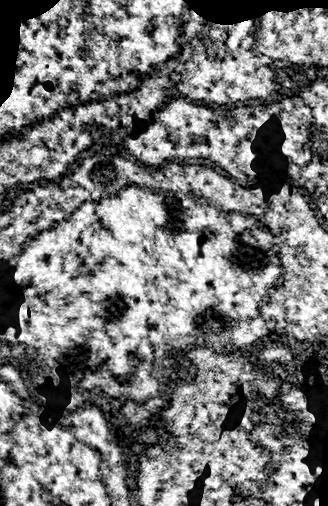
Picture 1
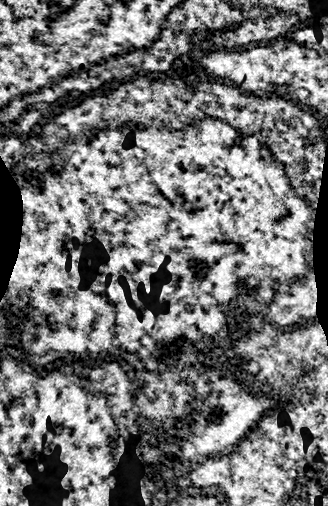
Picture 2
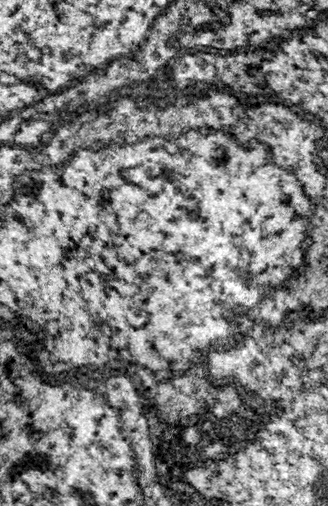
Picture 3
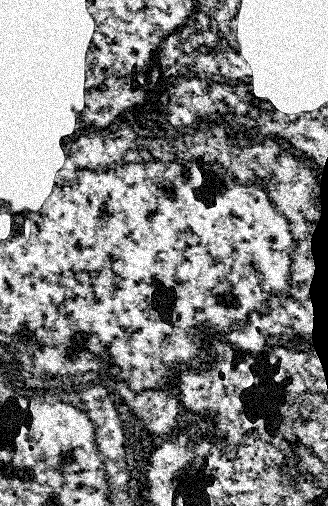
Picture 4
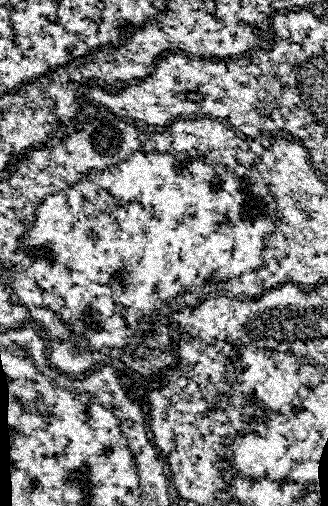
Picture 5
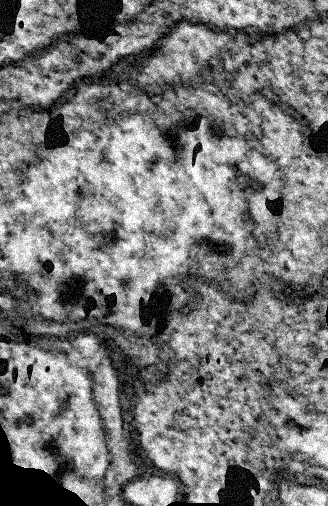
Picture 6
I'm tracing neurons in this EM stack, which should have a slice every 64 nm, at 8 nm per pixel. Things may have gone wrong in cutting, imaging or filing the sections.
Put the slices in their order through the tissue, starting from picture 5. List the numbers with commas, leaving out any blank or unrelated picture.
5, 1, 6, 4, 3, 2

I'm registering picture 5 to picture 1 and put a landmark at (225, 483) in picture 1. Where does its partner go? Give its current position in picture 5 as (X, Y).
(233, 436)

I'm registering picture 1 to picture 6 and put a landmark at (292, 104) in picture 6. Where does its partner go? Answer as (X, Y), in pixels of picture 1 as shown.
(303, 174)

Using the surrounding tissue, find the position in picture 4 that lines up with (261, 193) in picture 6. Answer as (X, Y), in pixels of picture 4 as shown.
(267, 246)

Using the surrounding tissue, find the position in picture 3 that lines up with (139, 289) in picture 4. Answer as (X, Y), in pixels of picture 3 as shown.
(149, 273)

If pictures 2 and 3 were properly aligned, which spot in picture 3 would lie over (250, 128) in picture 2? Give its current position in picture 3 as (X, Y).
(248, 128)

